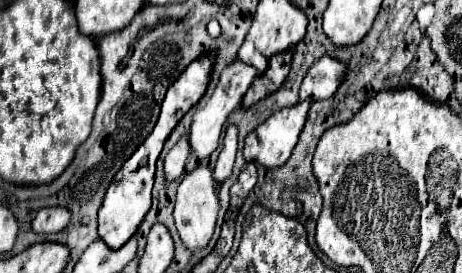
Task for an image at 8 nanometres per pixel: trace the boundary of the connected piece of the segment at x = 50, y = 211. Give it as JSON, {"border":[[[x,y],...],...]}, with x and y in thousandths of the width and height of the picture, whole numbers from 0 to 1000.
{"border":[[[100,758],[78,780],[69,802],[69,846],[100,861],[100,853],[130,853],[143,839],[152,810],[152,773],[143,758]]]}

